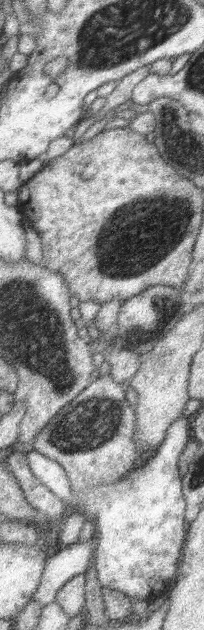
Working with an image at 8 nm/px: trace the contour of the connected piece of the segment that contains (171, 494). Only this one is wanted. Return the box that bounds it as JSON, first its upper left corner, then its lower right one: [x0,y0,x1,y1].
[29,416,187,602]

